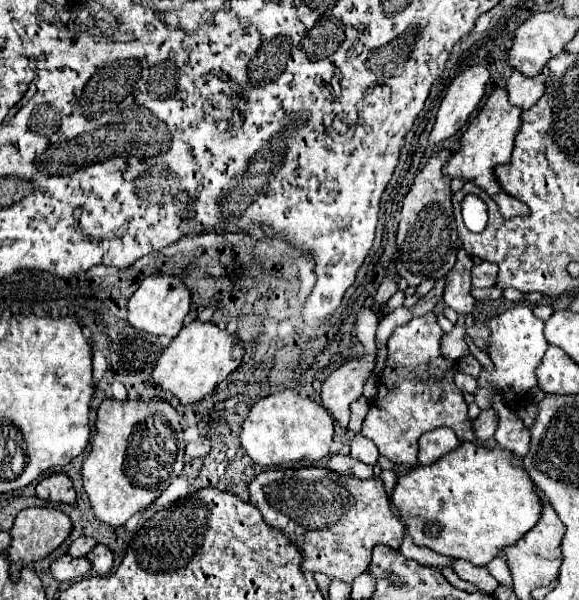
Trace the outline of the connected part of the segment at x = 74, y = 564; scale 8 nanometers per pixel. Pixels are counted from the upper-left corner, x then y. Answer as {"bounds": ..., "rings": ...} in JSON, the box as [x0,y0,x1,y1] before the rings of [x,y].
{"bounds":[50,554,92,582],"rings":[[[68,554],[60,556],[58,560],[54,560],[50,564],[50,572],[52,572],[54,580],[58,580],[58,582],[68,582],[68,580],[82,578],[90,570],[92,570],[92,564],[88,564],[86,558],[72,558]]]}

